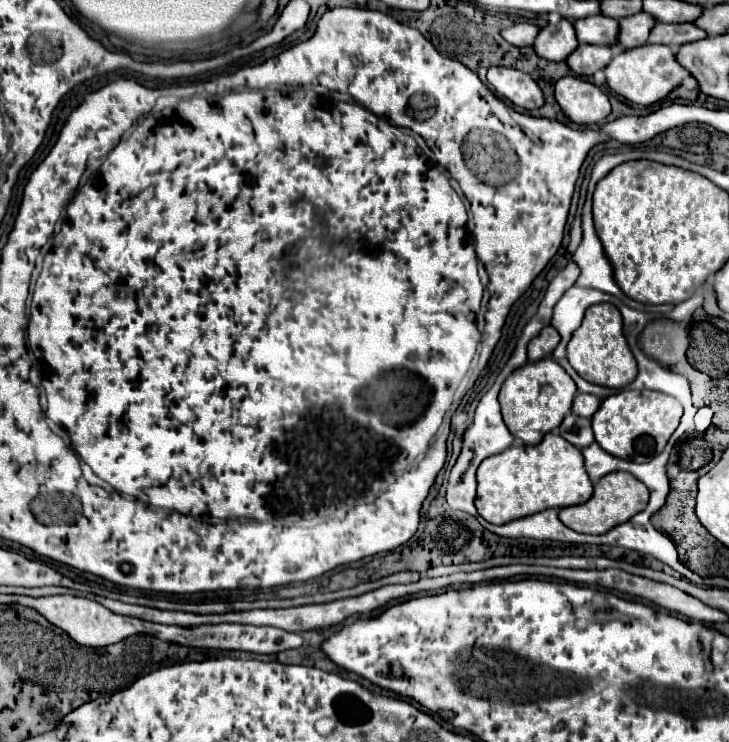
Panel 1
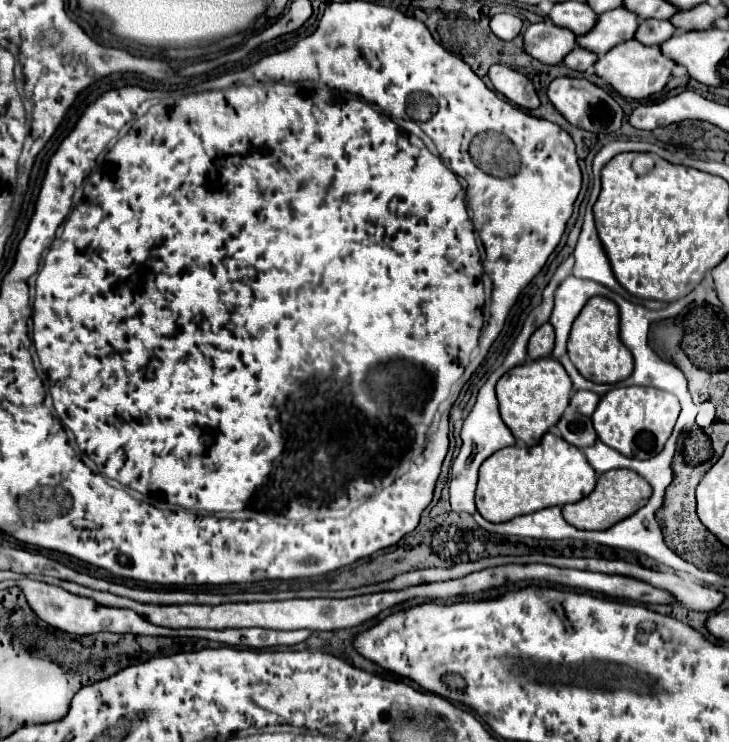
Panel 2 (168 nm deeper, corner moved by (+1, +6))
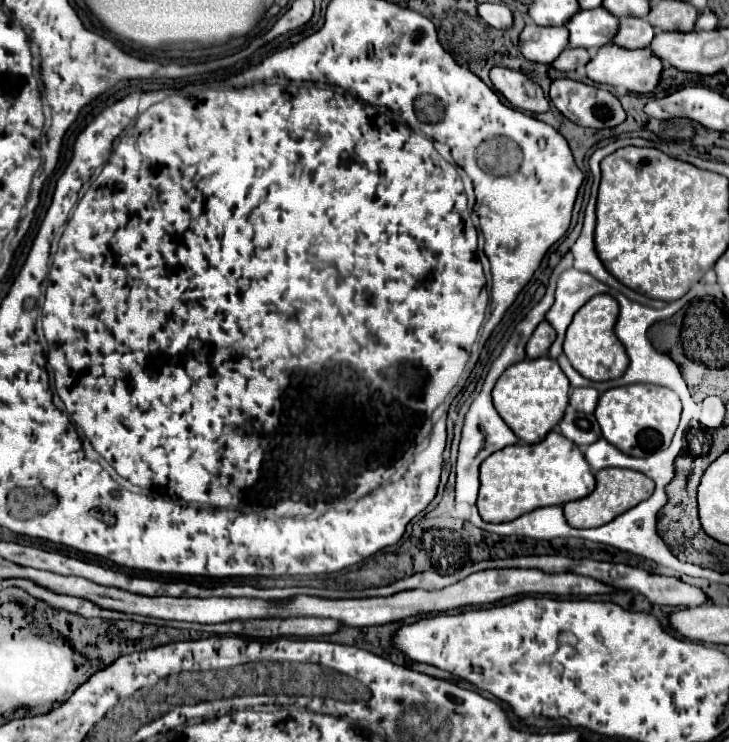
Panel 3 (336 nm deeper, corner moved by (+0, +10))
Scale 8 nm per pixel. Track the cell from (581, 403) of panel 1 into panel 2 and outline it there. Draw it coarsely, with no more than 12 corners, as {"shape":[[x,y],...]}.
{"shape":[[575,390],[571,408],[591,416],[599,396],[589,390]]}

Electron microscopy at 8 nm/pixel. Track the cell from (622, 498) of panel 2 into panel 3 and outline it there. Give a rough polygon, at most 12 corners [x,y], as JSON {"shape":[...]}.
{"shape":[[606,468],[586,498],[564,504],[572,528],[594,528],[654,492],[638,470]]}

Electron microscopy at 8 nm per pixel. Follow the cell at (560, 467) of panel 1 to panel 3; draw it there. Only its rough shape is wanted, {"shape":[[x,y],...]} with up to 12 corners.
{"shape":[[550,432],[479,469],[478,512],[512,522],[588,496],[578,446]]}

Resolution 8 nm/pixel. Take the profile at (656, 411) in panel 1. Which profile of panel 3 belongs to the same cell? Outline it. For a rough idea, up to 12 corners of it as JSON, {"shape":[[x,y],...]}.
{"shape":[[664,386],[600,396],[602,436],[630,456],[668,448],[682,404]]}

